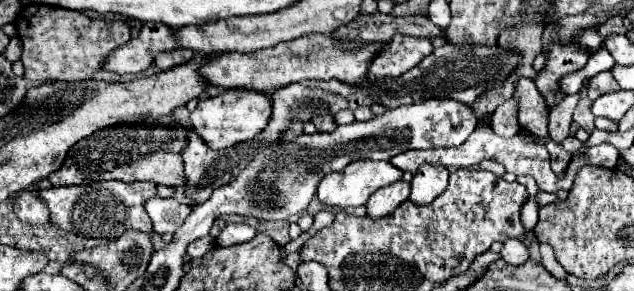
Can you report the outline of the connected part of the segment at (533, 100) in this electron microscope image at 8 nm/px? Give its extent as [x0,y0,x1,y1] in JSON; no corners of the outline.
[513,76,547,136]

